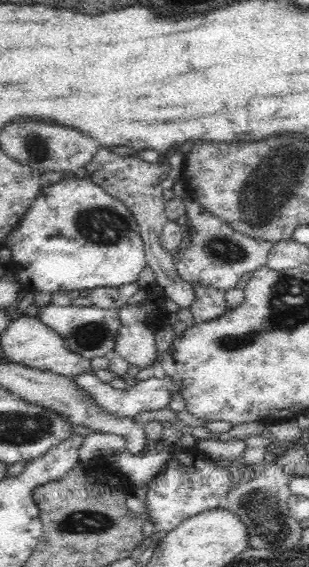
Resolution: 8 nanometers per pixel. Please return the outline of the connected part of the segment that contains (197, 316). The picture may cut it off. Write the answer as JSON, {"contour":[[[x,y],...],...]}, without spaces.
{"contour":[[[193,285],[195,300],[188,309],[196,323],[218,319],[227,310],[224,291]]]}

